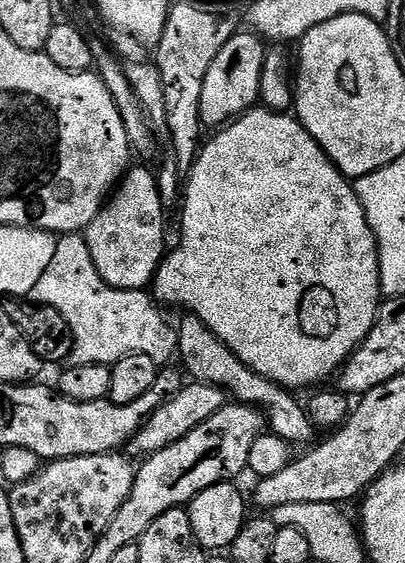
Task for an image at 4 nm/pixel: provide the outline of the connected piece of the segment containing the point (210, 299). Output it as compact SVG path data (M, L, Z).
M254 107L241 114L237 120L230 121L228 125L216 130L212 136L210 141L208 138L202 144L193 170L187 174L183 185L183 204L180 206L181 242L174 253L172 250L162 260L156 275L153 276L152 296L158 302L166 301L169 305L178 305L179 308L185 309L181 311L188 311L192 316L199 318L216 337L227 343L227 347L231 347L234 355L243 359L243 363L247 363L247 367L277 385L290 391L305 389L308 385L320 386L325 383L320 381L327 380L329 376L330 380L349 360L357 346L363 343L363 339L367 339L383 300L379 283L377 240L365 218L363 203L359 203L359 195L350 178L338 171L335 163L323 151L323 147L319 147L319 143L315 143L315 139L301 126L296 116L288 112Z

